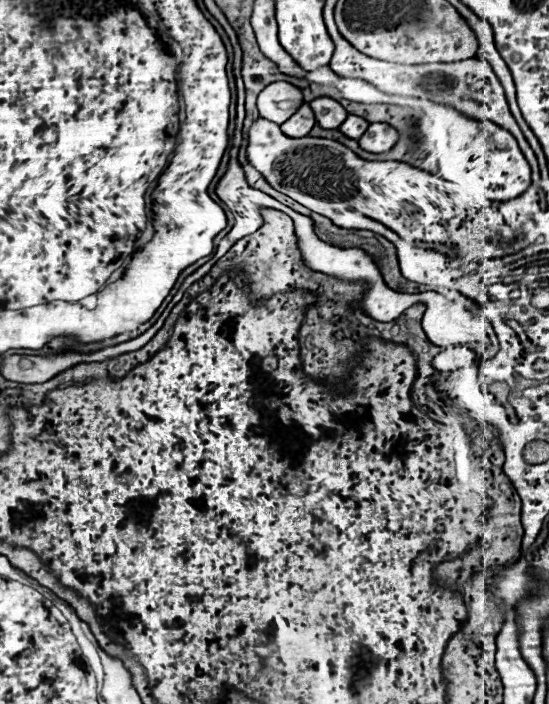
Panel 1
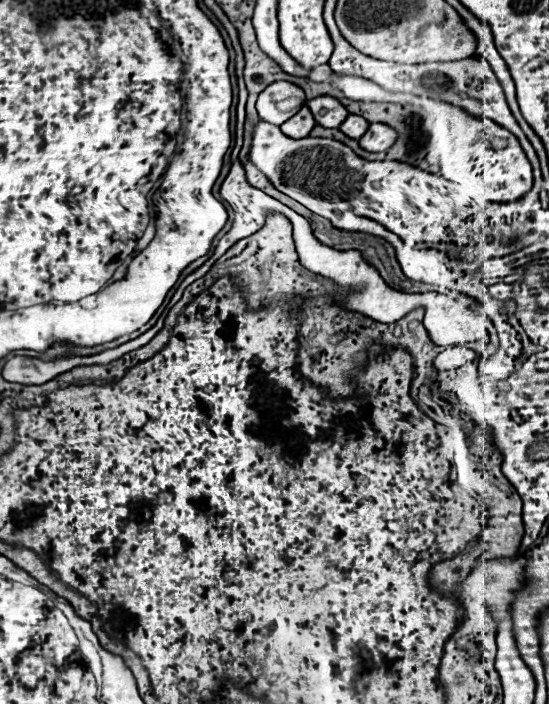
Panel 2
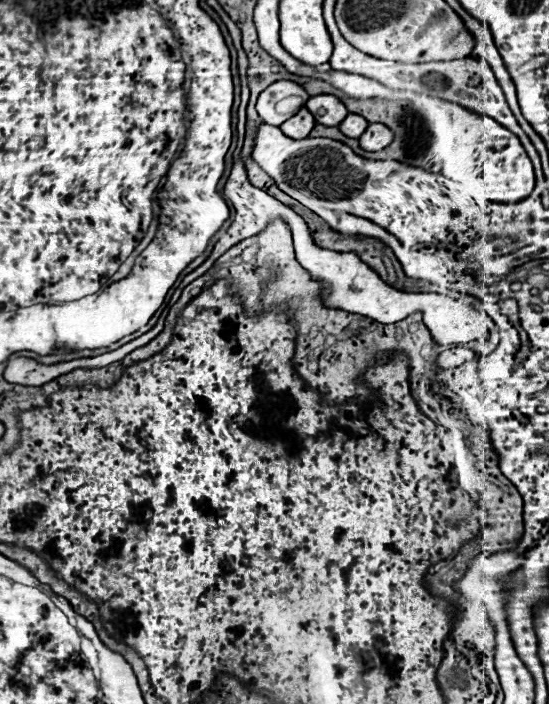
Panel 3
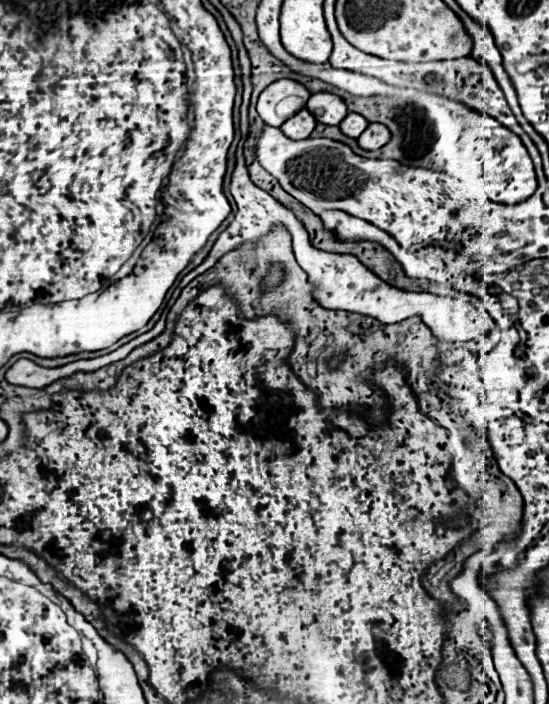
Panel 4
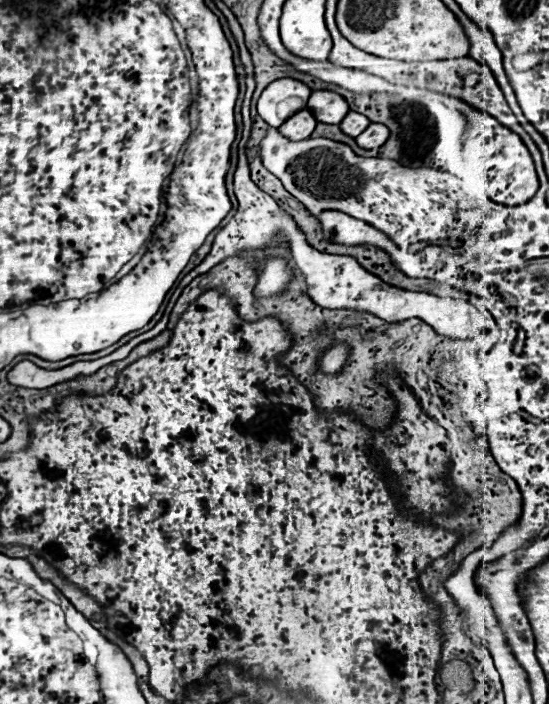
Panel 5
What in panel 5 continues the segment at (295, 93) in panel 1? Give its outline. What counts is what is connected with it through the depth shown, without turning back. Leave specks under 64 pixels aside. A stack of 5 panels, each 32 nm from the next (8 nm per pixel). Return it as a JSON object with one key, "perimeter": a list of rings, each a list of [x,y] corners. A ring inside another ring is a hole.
{"perimeter":[[[274,80],[274,84],[270,84],[258,100],[258,114],[272,128],[278,128],[284,120],[306,108],[310,94],[312,90],[298,80]]]}

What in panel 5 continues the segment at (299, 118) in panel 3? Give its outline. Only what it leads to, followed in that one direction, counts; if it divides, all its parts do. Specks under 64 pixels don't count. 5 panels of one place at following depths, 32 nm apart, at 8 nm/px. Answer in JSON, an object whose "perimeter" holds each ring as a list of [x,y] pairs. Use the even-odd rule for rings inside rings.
{"perimeter":[[[302,110],[302,112],[294,114],[290,120],[286,120],[278,128],[278,132],[288,140],[306,140],[306,138],[310,138],[316,124],[318,122],[314,120],[314,116],[310,116],[310,112],[306,112],[306,110]]]}

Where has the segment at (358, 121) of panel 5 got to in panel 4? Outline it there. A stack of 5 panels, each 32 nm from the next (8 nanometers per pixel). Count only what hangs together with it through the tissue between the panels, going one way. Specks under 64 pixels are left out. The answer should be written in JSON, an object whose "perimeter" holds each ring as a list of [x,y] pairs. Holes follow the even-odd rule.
{"perimeter":[[[348,112],[348,116],[346,116],[346,120],[342,120],[342,124],[340,124],[340,130],[346,134],[346,136],[350,136],[350,138],[358,138],[366,128],[368,128],[368,120],[364,118],[364,116],[358,116],[358,114],[354,114],[354,112]]]}

